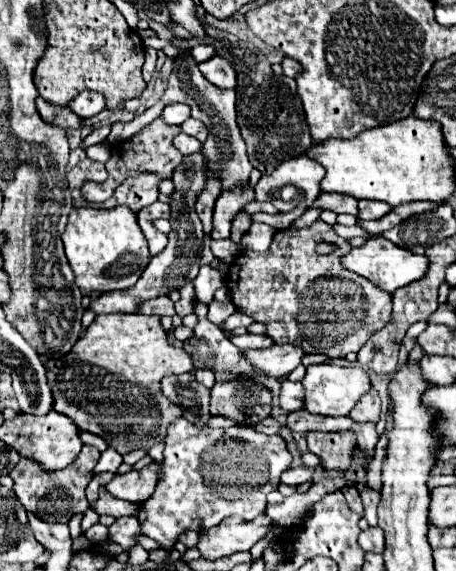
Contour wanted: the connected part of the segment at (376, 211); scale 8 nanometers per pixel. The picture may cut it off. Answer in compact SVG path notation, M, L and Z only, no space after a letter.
M361 199L359 201L359 219L381 219L383 215L387 215L391 211L389 203L381 203L381 201L369 201L369 199Z

